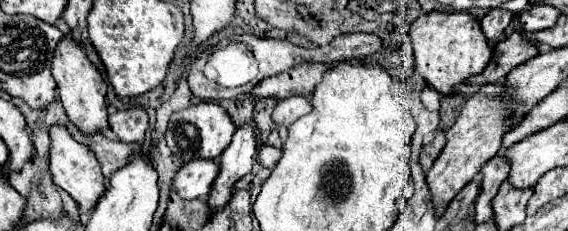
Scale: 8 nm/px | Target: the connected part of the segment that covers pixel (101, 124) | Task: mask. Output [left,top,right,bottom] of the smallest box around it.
[51,36,109,136]

